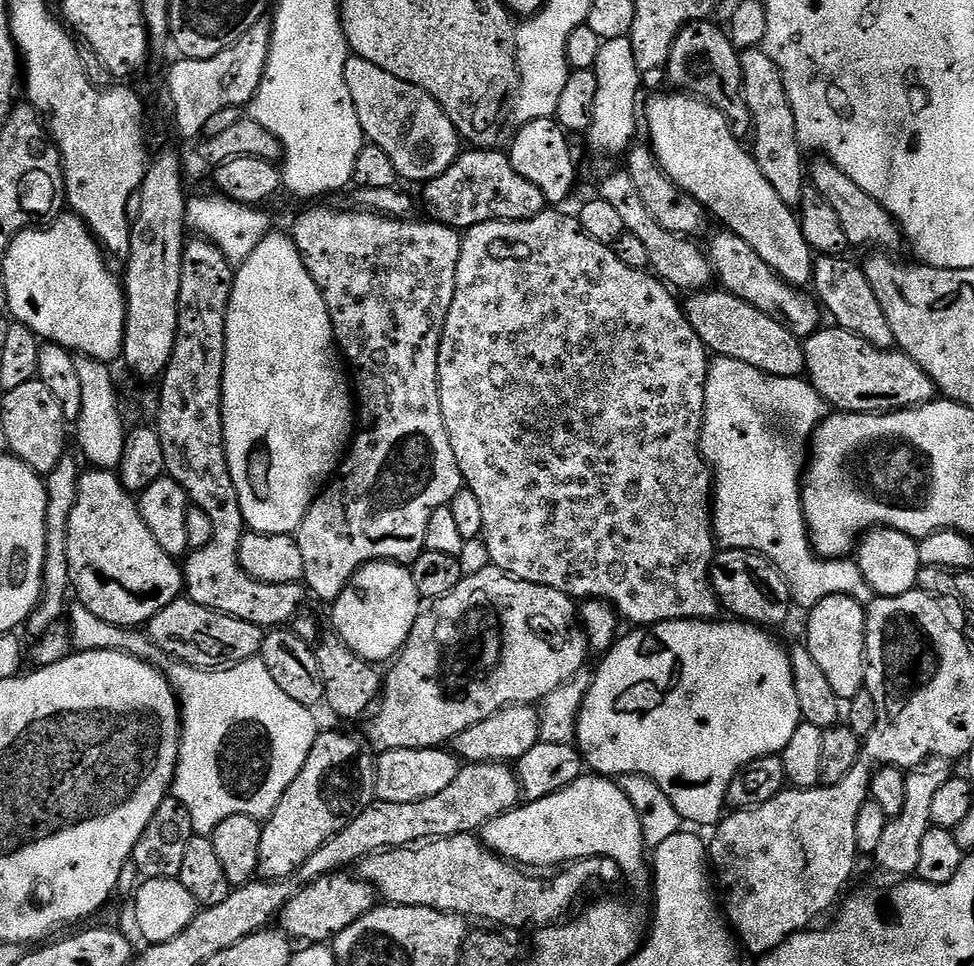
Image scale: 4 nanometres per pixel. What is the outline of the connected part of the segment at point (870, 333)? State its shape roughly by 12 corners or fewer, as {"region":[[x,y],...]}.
{"region":[[816,256],[814,296],[835,327],[875,348],[894,330],[859,263]]}

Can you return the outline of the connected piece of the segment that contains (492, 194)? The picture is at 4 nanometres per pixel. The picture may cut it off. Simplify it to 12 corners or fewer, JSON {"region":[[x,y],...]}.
{"region":[[461,151],[423,188],[457,230],[546,211],[507,151]]}

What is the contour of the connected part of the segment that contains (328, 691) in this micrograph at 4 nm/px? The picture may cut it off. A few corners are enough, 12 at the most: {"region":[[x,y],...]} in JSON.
{"region":[[308,613],[294,631],[314,642],[323,703],[344,720],[367,717],[381,673]]}

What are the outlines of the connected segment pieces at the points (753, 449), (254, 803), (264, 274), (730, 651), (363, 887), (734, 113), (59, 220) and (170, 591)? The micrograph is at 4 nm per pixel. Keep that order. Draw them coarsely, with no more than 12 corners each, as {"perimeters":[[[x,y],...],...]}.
{"perimeters":[[[708,365],[700,454],[721,549],[757,552],[797,609],[874,599],[812,549],[802,460],[830,406],[807,379]],[[259,658],[172,662],[193,833],[271,816],[318,735]],[[291,235],[235,269],[224,449],[244,523],[293,535],[354,435]],[[728,618],[636,626],[576,722],[684,822],[802,723],[791,655]],[[352,874],[297,887],[278,917],[296,942],[323,944],[377,907]],[[711,19],[676,36],[666,75],[706,97],[737,137],[752,116],[740,52]],[[84,221],[19,232],[8,312],[41,341],[111,365],[124,286]],[[81,471],[75,599],[136,630],[181,599],[181,565],[115,471]]]}

